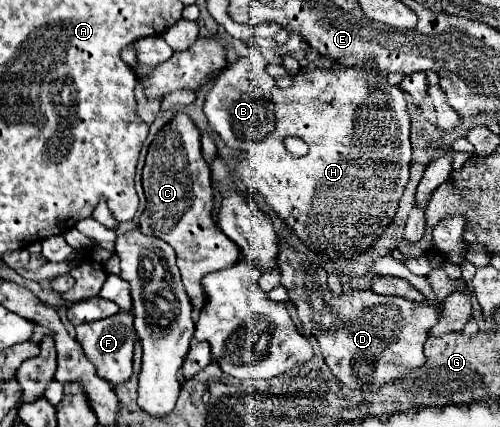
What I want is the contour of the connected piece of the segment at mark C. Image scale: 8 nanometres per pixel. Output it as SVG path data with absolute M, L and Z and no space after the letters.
M176 114L176 118L164 126L150 144L142 186L146 194L146 208L138 218L138 228L142 234L156 236L174 248L190 304L194 310L202 310L206 294L200 280L210 272L232 268L242 258L242 252L212 218L214 188L210 180L210 166L200 154L200 132L186 114Z

